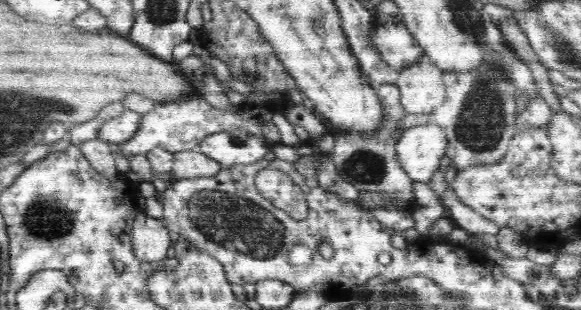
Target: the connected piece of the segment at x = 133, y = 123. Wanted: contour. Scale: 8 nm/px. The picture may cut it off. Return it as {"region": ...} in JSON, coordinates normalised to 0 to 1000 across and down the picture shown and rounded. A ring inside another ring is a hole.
{"region":[[[217,352],[208,374],[181,390],[170,413],[167,448],[184,468],[213,461],[231,439],[231,429],[241,410],[244,381],[244,371]]]}

